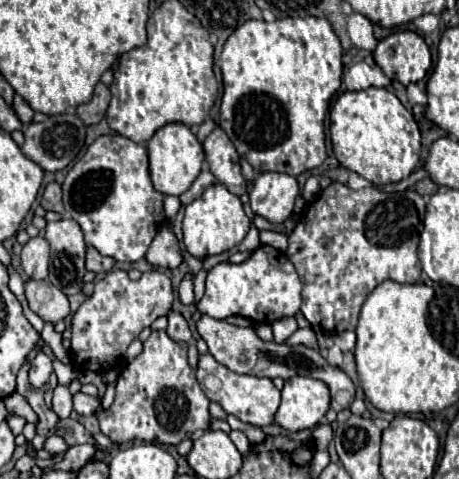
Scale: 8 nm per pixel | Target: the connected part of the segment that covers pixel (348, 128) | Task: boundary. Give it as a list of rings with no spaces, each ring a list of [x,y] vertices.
[[[369,87],[363,91],[345,91],[343,95],[337,97],[337,101],[331,107],[331,143],[333,143],[333,153],[337,161],[347,167],[349,171],[359,173],[373,185],[383,185],[383,183],[397,183],[403,177],[409,177],[413,169],[421,161],[421,133],[419,127],[411,115],[403,107],[403,103],[397,99],[395,93],[387,89],[377,89]]]

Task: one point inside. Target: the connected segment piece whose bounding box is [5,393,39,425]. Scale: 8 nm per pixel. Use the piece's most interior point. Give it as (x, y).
(16, 403)

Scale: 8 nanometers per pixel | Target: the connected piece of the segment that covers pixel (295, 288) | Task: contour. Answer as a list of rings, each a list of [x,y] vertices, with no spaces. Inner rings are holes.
[[[269,245],[257,247],[243,263],[217,263],[205,281],[205,295],[197,309],[215,319],[241,315],[253,323],[273,323],[283,317],[293,317],[301,305],[301,281],[285,253]]]

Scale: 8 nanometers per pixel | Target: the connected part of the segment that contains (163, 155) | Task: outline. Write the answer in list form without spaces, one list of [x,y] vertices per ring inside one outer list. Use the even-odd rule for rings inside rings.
[[[169,123],[161,127],[147,143],[147,153],[149,153],[149,171],[151,171],[151,181],[153,187],[163,193],[163,195],[181,195],[185,193],[197,175],[201,173],[201,165],[205,159],[203,145],[191,133],[191,129],[183,123]]]

